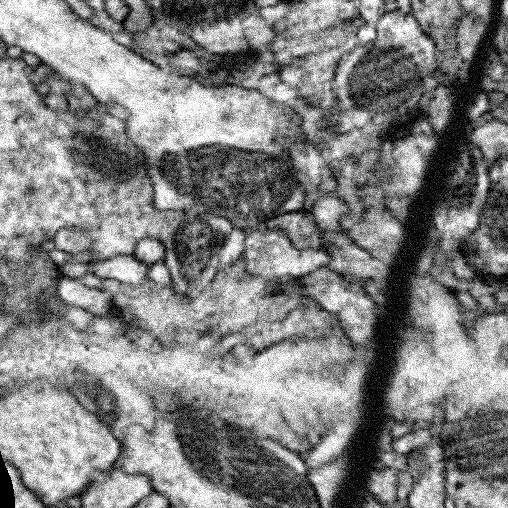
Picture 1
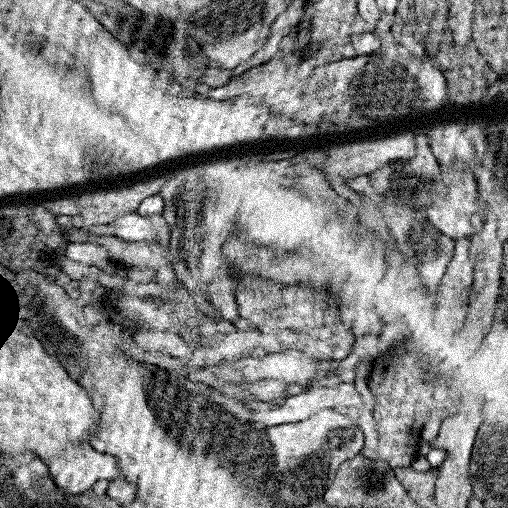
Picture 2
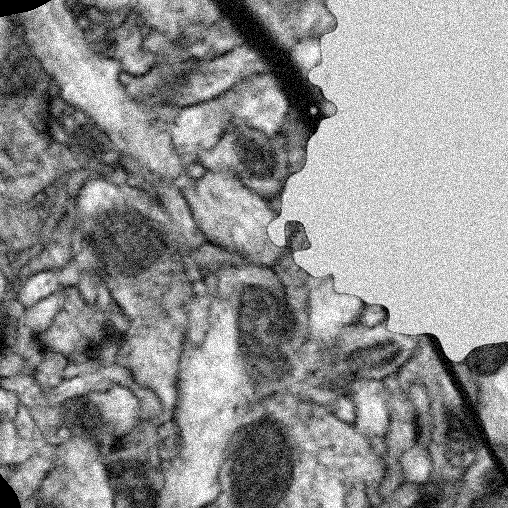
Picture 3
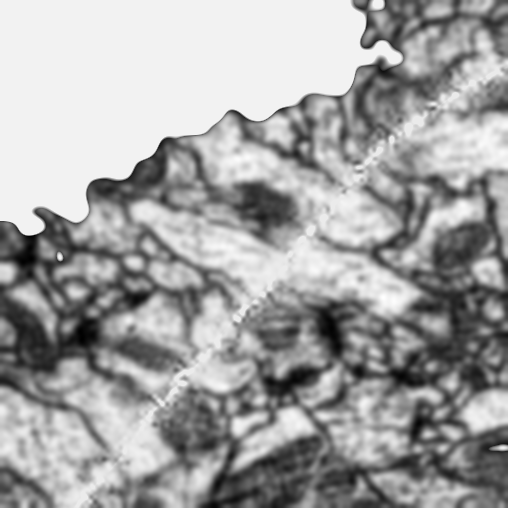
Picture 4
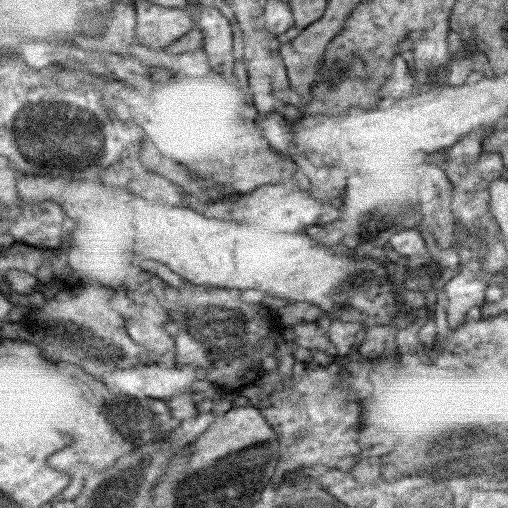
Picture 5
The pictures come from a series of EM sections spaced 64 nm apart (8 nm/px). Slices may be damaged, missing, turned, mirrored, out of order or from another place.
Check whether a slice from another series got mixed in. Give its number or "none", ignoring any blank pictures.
none

